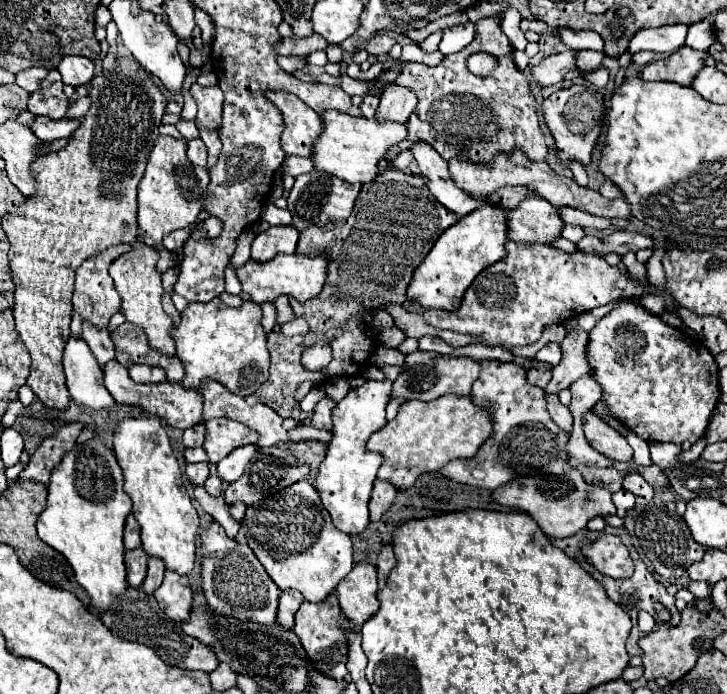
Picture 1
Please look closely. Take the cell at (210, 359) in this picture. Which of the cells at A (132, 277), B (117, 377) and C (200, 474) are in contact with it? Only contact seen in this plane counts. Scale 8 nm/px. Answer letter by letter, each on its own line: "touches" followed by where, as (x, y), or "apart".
A: touches (174, 339)
B: touches (187, 387)
C: apart

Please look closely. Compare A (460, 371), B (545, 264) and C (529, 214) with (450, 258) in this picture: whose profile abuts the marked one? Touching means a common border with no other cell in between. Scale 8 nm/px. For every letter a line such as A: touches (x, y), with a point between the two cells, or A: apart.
A: apart
B: touches (470, 284)
C: touches (507, 225)

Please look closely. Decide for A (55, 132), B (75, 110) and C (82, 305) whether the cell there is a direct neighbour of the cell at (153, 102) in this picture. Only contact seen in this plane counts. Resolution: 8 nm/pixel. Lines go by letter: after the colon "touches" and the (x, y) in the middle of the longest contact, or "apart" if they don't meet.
A: touches (76, 128)
B: touches (89, 105)
C: touches (83, 263)

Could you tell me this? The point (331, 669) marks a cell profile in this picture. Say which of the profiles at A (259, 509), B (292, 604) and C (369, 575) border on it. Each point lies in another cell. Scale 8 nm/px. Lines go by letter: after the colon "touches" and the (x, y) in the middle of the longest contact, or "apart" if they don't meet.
A: touches (321, 601)
B: touches (295, 613)
C: touches (341, 609)

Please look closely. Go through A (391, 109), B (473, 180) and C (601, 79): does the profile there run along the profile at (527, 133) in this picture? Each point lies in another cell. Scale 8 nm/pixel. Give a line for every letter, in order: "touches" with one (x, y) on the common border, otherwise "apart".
A: touches (416, 95)
B: touches (496, 158)
C: apart

